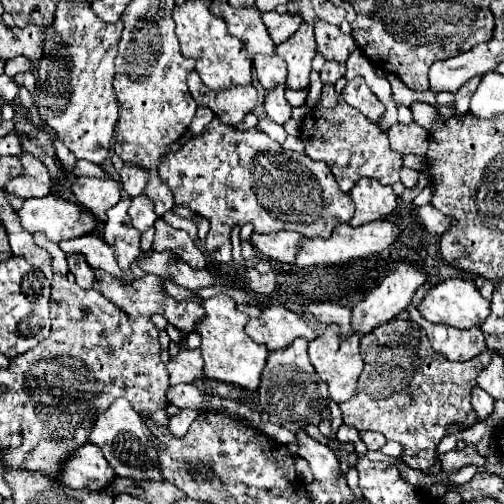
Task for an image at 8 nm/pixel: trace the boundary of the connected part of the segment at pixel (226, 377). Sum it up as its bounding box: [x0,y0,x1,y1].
[197,294,269,394]

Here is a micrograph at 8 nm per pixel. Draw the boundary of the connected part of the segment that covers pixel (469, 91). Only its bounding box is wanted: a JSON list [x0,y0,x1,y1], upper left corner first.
[451,76,480,116]

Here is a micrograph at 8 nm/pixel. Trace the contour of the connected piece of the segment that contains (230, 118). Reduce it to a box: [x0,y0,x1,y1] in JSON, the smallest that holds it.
[187,72,257,126]

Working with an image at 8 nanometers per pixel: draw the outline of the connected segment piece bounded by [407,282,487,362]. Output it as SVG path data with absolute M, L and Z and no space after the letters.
M423 282L415 292L407 309L410 319L417 322L426 331L435 352L441 352L447 360L451 360L451 362L467 362L467 360L479 356L487 348L481 328L459 330L459 328L443 326L443 324L435 324L434 326L434 323L429 323L421 316L417 306L431 290L431 286L433 286L431 282Z

